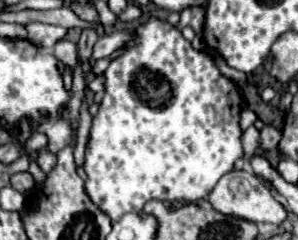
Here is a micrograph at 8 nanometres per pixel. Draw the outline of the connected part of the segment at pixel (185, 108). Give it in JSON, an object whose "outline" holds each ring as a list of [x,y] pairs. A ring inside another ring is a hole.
{"outline":[[[148,19],[144,25],[140,25],[138,27],[138,37],[126,43],[124,55],[120,55],[118,59],[114,59],[108,65],[108,69],[104,71],[104,75],[106,75],[106,93],[104,93],[104,99],[100,103],[98,115],[92,119],[90,139],[88,139],[88,147],[86,147],[84,171],[88,175],[88,179],[86,179],[86,191],[88,191],[90,199],[100,209],[104,209],[110,215],[112,221],[118,221],[124,213],[140,211],[152,199],[160,199],[160,201],[168,201],[168,203],[174,203],[174,201],[190,201],[192,203],[192,201],[204,199],[212,191],[212,187],[216,185],[216,181],[224,173],[232,171],[234,161],[242,157],[242,131],[240,131],[240,125],[238,125],[240,111],[242,111],[242,97],[238,93],[236,83],[230,81],[228,77],[224,77],[206,53],[192,49],[190,41],[186,41],[182,37],[182,33],[174,25],[170,25],[168,21]]]}

